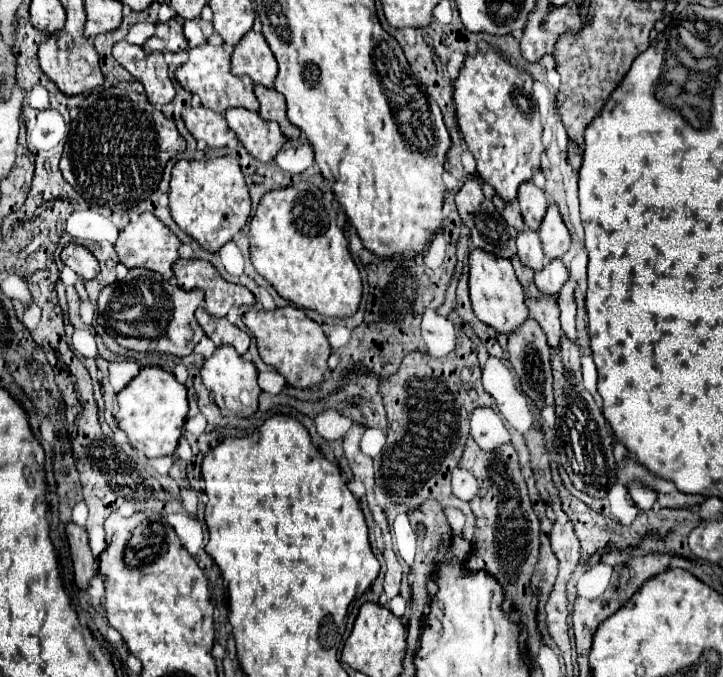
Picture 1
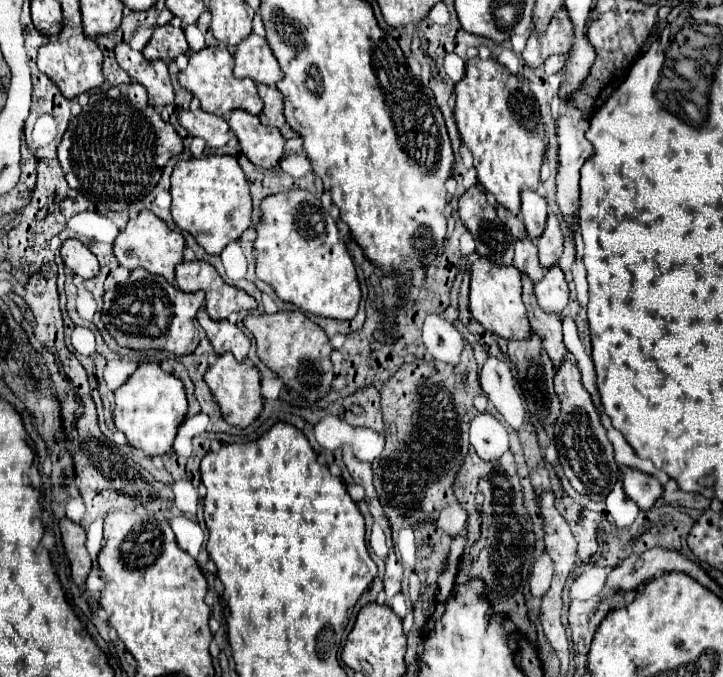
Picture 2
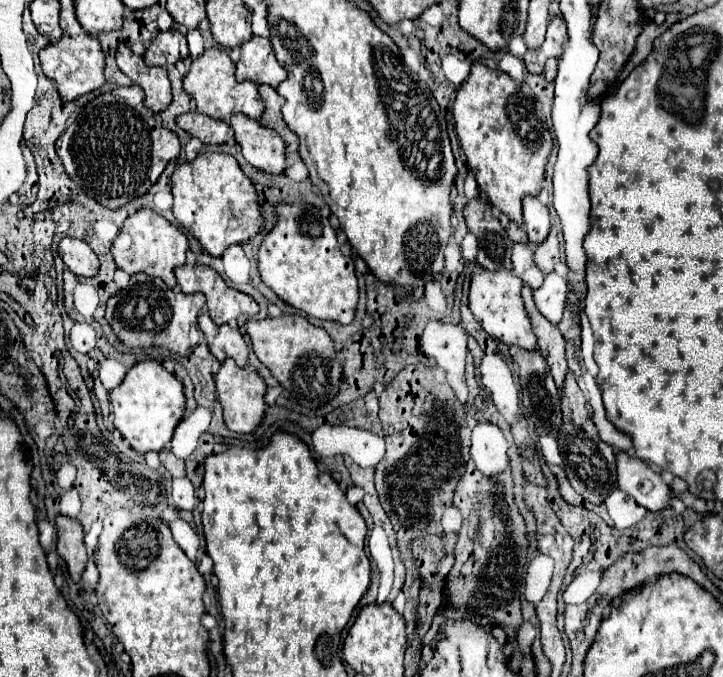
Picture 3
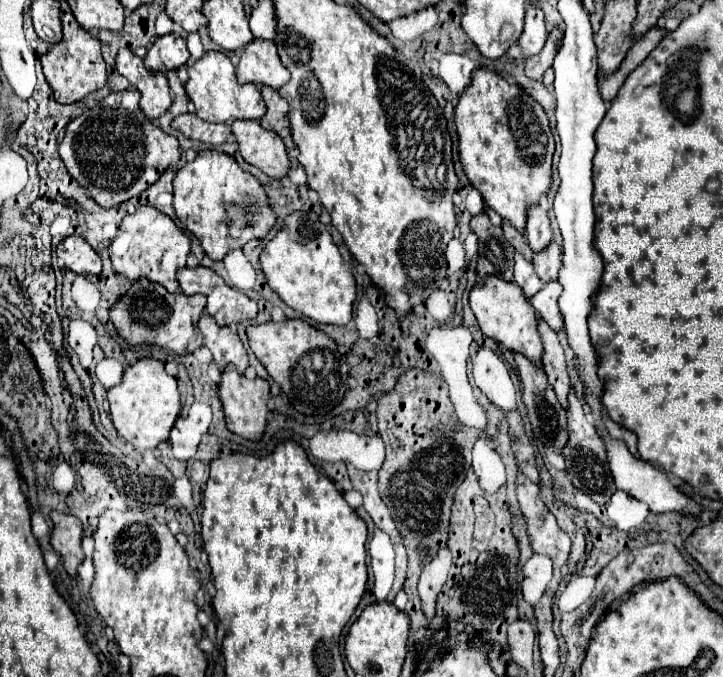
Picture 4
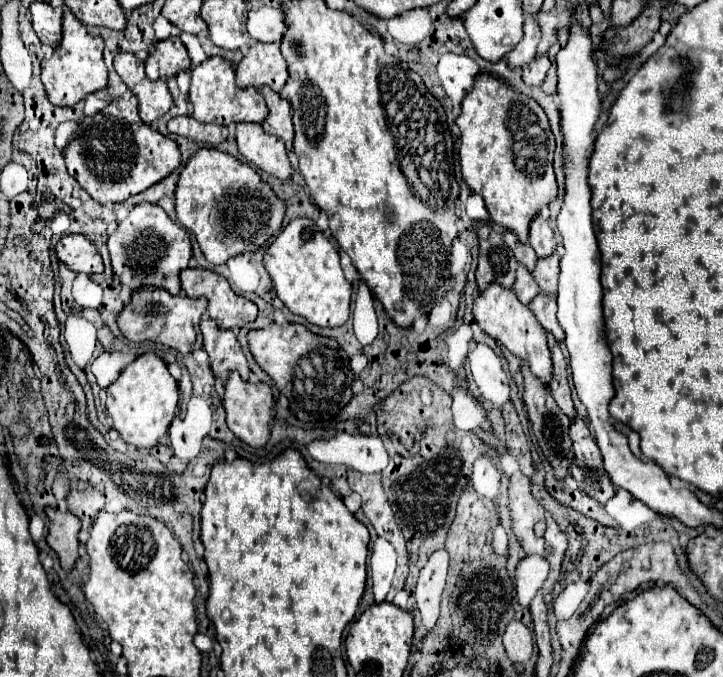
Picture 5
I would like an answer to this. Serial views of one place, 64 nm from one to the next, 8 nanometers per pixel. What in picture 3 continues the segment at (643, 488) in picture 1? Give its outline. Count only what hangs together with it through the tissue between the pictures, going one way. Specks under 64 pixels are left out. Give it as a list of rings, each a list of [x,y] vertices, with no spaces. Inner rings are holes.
[[[616,452],[618,488],[630,494],[640,506],[658,512],[672,506],[672,490],[662,480],[660,472],[652,470],[640,458],[630,458],[626,452]]]

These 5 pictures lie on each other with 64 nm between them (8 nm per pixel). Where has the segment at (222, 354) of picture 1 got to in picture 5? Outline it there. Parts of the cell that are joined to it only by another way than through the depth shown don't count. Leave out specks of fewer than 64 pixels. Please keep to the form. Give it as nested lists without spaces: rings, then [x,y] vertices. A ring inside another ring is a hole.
[[[232,372],[226,382],[226,396],[224,396],[224,408],[226,408],[226,424],[228,428],[246,442],[252,448],[264,448],[270,438],[270,420],[272,420],[272,408],[274,408],[274,396],[272,388],[268,384],[252,384],[244,382],[238,372]]]

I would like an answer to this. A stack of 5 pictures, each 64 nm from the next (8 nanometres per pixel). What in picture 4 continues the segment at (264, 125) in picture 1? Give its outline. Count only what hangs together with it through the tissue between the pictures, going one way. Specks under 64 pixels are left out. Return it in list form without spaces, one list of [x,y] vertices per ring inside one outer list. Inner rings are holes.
[[[234,120],[232,134],[236,136],[242,158],[260,168],[272,178],[284,178],[290,170],[290,160],[286,156],[286,146],[270,130],[264,130],[260,122]]]

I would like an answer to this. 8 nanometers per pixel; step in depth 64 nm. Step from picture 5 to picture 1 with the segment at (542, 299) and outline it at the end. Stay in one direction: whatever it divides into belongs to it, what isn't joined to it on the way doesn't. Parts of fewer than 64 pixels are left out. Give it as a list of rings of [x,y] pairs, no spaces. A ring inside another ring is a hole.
[[[552,260],[548,266],[544,266],[542,272],[534,276],[534,284],[540,290],[540,294],[554,300],[560,300],[560,290],[566,280],[568,280],[568,270],[562,264],[562,260]]]

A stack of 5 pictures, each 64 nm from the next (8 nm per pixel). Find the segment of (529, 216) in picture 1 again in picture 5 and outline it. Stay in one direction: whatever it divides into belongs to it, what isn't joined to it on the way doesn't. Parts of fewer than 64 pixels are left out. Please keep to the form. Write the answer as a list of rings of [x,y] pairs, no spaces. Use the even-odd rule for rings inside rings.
[[[542,216],[534,218],[534,222],[530,226],[530,240],[528,240],[528,244],[536,250],[538,258],[548,258],[548,256],[552,256],[552,252],[556,252],[554,232],[552,232],[550,224]]]

